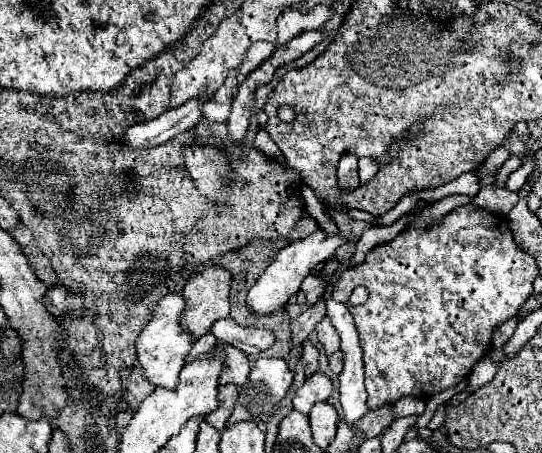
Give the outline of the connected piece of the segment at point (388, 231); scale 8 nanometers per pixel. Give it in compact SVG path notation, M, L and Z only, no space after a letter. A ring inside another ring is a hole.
M411 214L411 216L403 216L401 220L397 220L397 222L389 224L389 226L373 226L373 228L365 230L363 236L361 236L361 240L359 240L359 244L357 244L357 250L355 250L355 254L353 254L351 266L361 264L361 262L365 260L365 254L367 254L371 248L375 248L377 244L387 244L387 242L391 242L397 234L403 232L403 228L405 228L411 220L413 220L413 214Z

